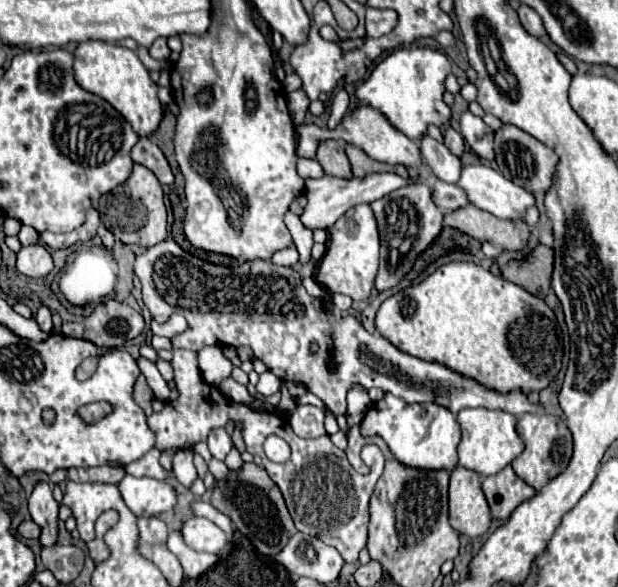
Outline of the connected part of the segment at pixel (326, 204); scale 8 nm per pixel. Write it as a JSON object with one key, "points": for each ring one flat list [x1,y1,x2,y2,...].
{"points":[[367,175,367,177,353,177,353,179,337,179,337,177,321,177,321,179,309,179,305,181,305,197,307,197,307,207,305,207,305,213,301,215,301,221,305,227,309,229,327,229,331,227,349,207,353,205,359,205,359,203,373,203,381,197,385,197,387,193,403,187,403,185,409,185,413,183,413,179,401,179,399,175]]}

